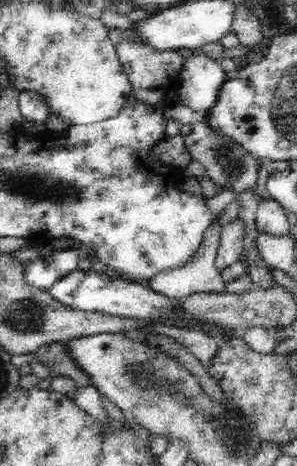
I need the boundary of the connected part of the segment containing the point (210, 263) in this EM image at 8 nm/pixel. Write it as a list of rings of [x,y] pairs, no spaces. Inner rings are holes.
[[[216,214],[211,225],[206,229],[201,242],[200,248],[192,254],[192,257],[184,264],[184,266],[170,267],[169,270],[157,271],[156,274],[150,277],[150,282],[145,288],[151,290],[159,296],[172,297],[182,299],[189,294],[198,292],[217,292],[227,293],[224,289],[224,280],[222,275],[218,273],[214,262],[216,260],[216,252],[220,242],[222,225],[220,225],[220,217],[223,214]]]

